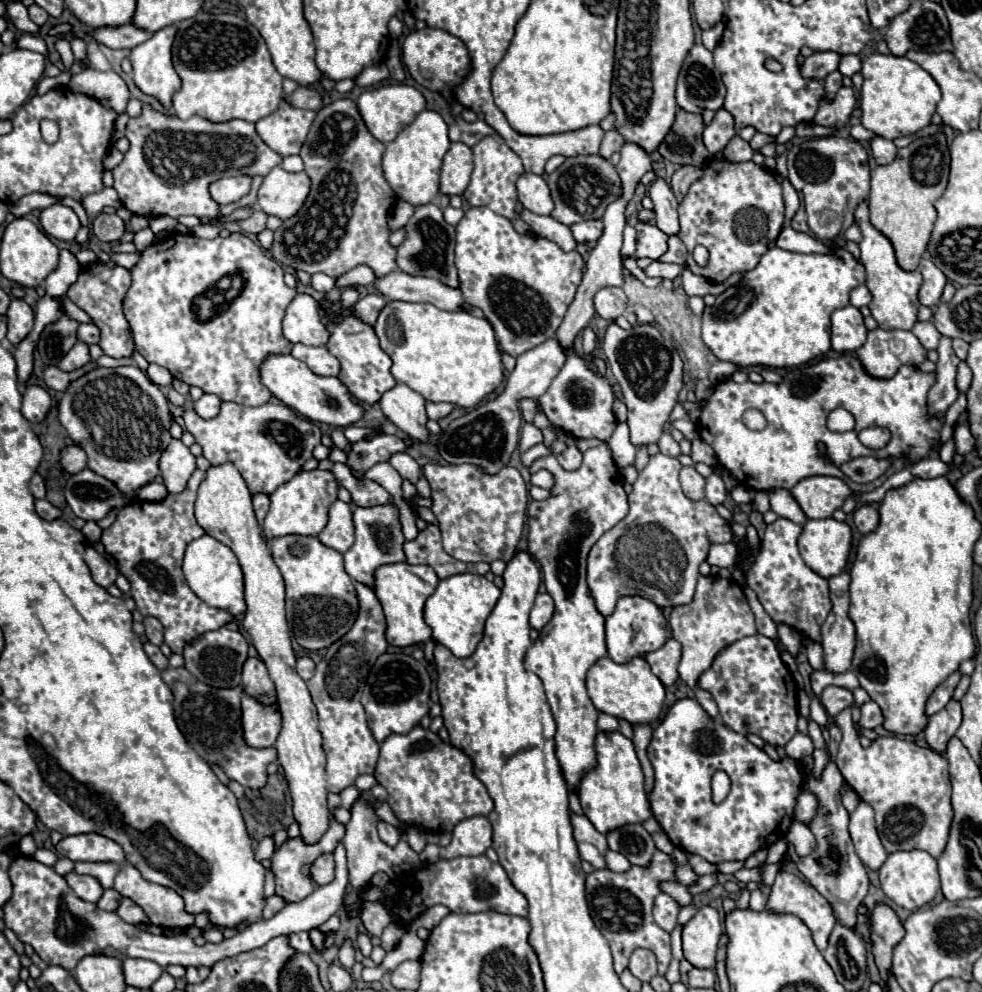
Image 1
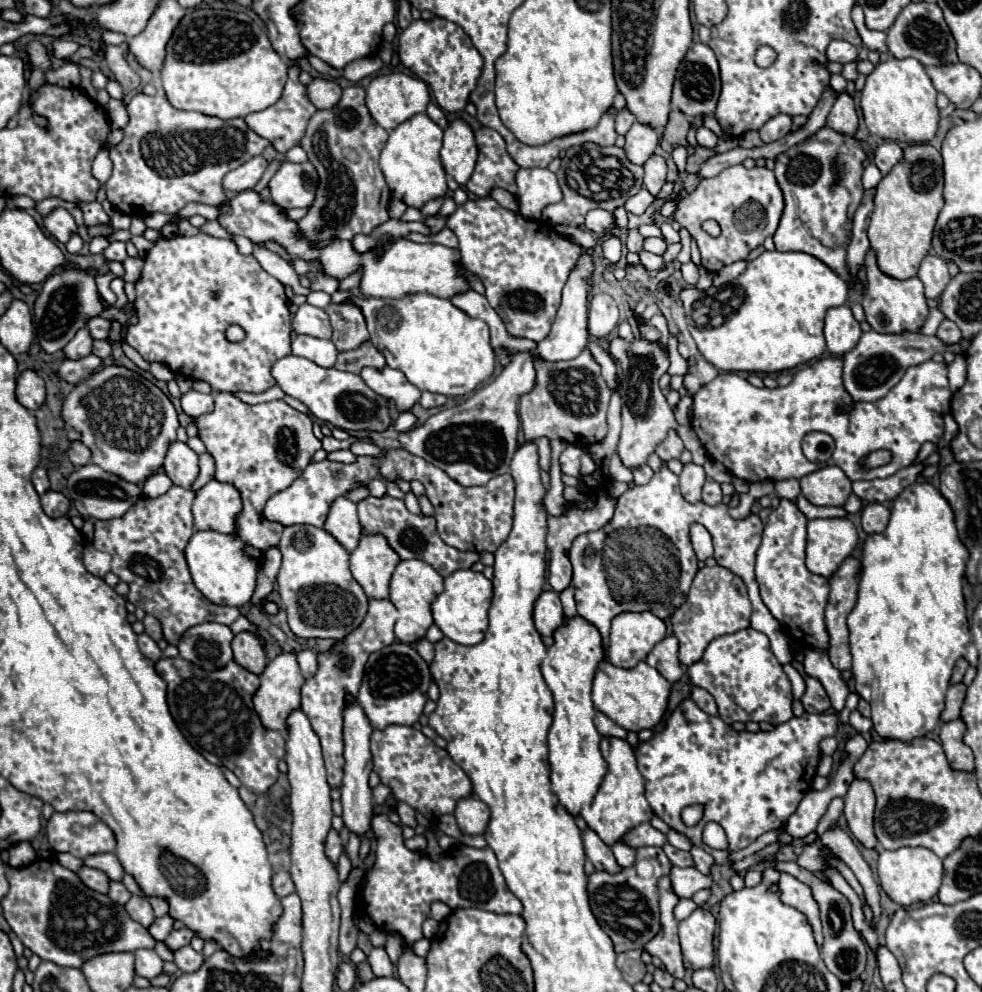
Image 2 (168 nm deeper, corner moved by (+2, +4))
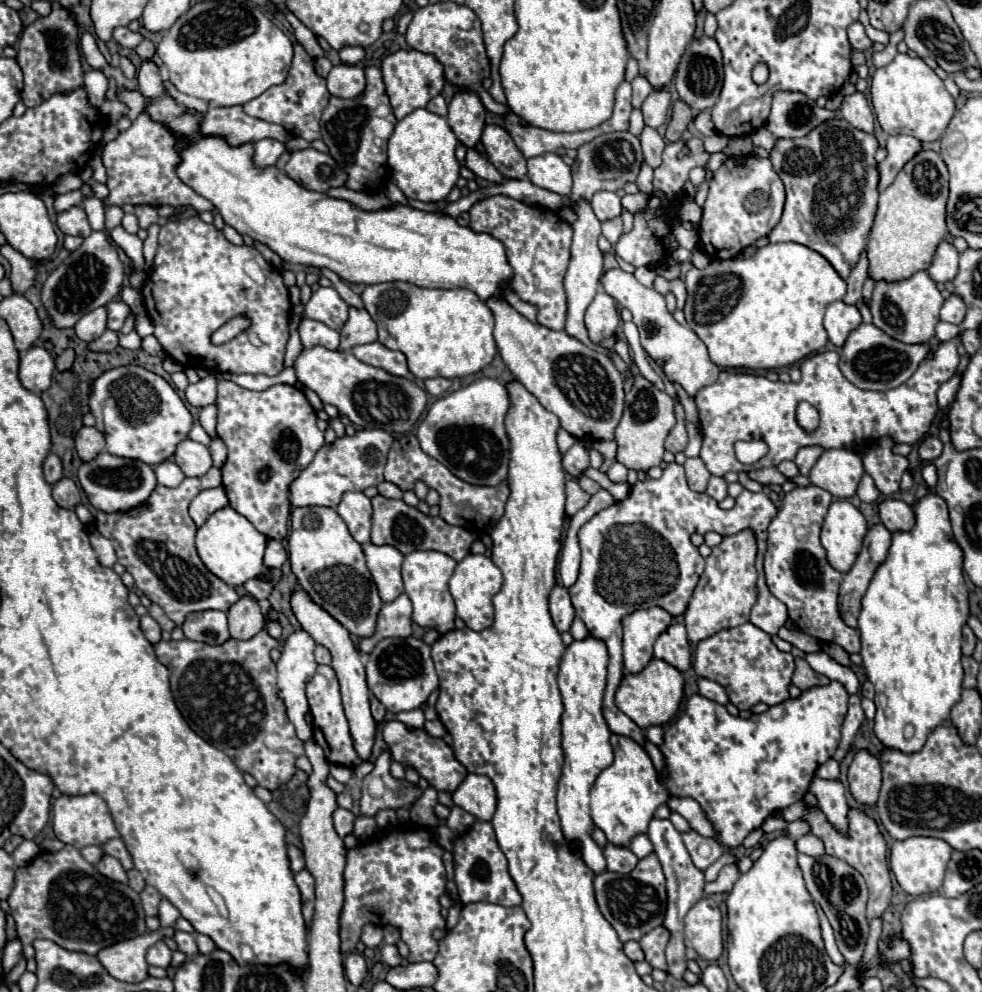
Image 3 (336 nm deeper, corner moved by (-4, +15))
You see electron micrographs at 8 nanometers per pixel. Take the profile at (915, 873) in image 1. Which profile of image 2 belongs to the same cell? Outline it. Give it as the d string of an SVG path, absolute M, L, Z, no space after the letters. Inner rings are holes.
M898 848L894 852L882 850L878 858L880 886L900 906L912 906L918 902L930 902L942 884L942 860L928 848Z

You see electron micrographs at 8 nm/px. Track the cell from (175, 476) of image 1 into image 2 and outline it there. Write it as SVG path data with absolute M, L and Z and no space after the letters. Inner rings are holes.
M172 442L166 452L164 472L172 480L172 484L190 488L198 476L198 454L184 442Z

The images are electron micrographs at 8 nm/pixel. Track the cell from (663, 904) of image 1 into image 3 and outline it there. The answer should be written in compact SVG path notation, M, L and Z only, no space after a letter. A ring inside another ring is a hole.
M652 929L650 933L646 933L640 939L640 947L646 955L646 961L654 967L654 969L662 969L668 971L666 967L666 957L664 957L664 949L668 943L670 933L666 933L666 929Z

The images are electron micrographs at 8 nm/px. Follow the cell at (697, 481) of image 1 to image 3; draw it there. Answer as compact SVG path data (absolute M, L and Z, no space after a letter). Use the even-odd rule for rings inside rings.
M694 457L694 459L686 459L684 463L684 469L686 469L686 479L688 479L688 485L690 489L702 493L706 491L706 485L708 485L708 479L712 477L710 471L706 469L704 461L700 457Z

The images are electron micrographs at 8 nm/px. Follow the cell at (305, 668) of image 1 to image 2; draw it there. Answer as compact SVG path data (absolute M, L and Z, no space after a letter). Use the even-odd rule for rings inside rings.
M302 650L302 652L298 652L298 654L296 654L296 660L298 660L298 666L300 666L304 678L316 674L318 662L316 662L316 654L314 654L312 650Z

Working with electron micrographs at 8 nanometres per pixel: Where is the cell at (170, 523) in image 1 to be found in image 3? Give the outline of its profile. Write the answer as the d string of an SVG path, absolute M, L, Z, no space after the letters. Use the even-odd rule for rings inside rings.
M212 467L202 477L186 477L174 489L158 485L150 495L148 505L142 509L136 509L132 513L98 511L96 515L96 529L104 537L112 539L118 561L134 577L136 587L150 601L158 603L176 625L182 625L184 617L194 611L206 609L226 611L240 597L234 591L234 587L226 585L222 579L210 573L200 561L194 547L196 525L188 515L188 505L200 491L220 485L222 485L220 469Z

